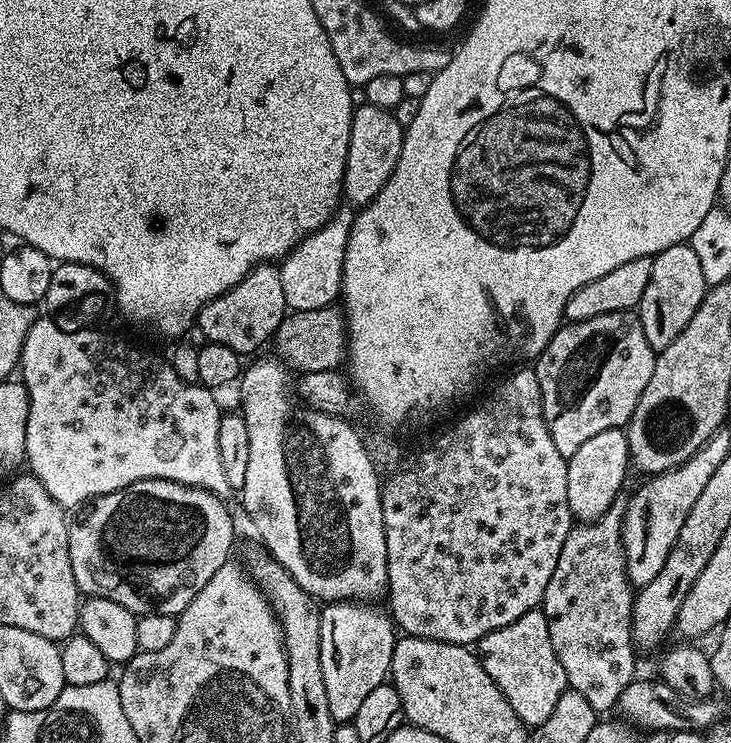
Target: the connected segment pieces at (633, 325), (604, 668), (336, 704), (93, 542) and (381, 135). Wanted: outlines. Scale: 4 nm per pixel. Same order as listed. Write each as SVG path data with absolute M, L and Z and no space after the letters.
M635 311L598 314L598 318L574 320L561 326L550 338L546 350L534 364L538 374L538 382L540 383L540 400L544 404L544 421L550 430L550 438L554 438L554 446L558 449L558 454L562 454L567 458L578 451L578 446L582 446L582 442L594 438L594 434L602 434L602 430L610 430L611 428L624 428L634 414L634 406L638 406L638 398L642 398L642 390L646 390L646 382L650 382L650 374L654 374L655 361L656 352L650 346L650 342L646 342L646 334L642 334L642 322Z
M617 498L610 510L597 520L577 523L566 534L566 542L562 542L562 554L558 554L558 566L554 566L554 574L550 574L550 583L546 586L546 594L542 611L546 614L546 622L550 626L550 642L554 646L554 654L558 654L558 662L562 662L562 670L566 670L568 688L582 694L586 702L597 714L608 714L616 708L618 698L622 698L622 690L637 679L636 655L638 649L632 640L632 601L634 589L628 581L624 543L620 535L624 525L626 504Z
M338 600L328 602L320 609L320 633L322 634L322 679L326 681L326 695L330 714L337 724L347 724L358 714L362 702L374 690L385 683L392 670L392 655L398 639L394 621L387 611L379 612L372 602Z
M139 480L122 490L97 496L79 509L77 520L68 525L70 566L74 566L74 582L85 597L110 598L126 606L137 616L170 614L177 617L214 578L218 566L233 555L236 528L225 501L204 488L186 486L169 480Z
M364 104L355 109L350 126L350 146L346 154L343 199L352 206L369 204L378 190L386 186L394 166L398 166L398 154L402 154L404 127L398 122L395 111Z

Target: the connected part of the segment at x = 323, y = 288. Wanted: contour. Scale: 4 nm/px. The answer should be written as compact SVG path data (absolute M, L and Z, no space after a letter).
M348 206L336 212L316 232L312 232L291 250L279 265L282 292L289 311L318 310L331 307L340 296L342 266L345 265L346 242L355 220L353 209Z

